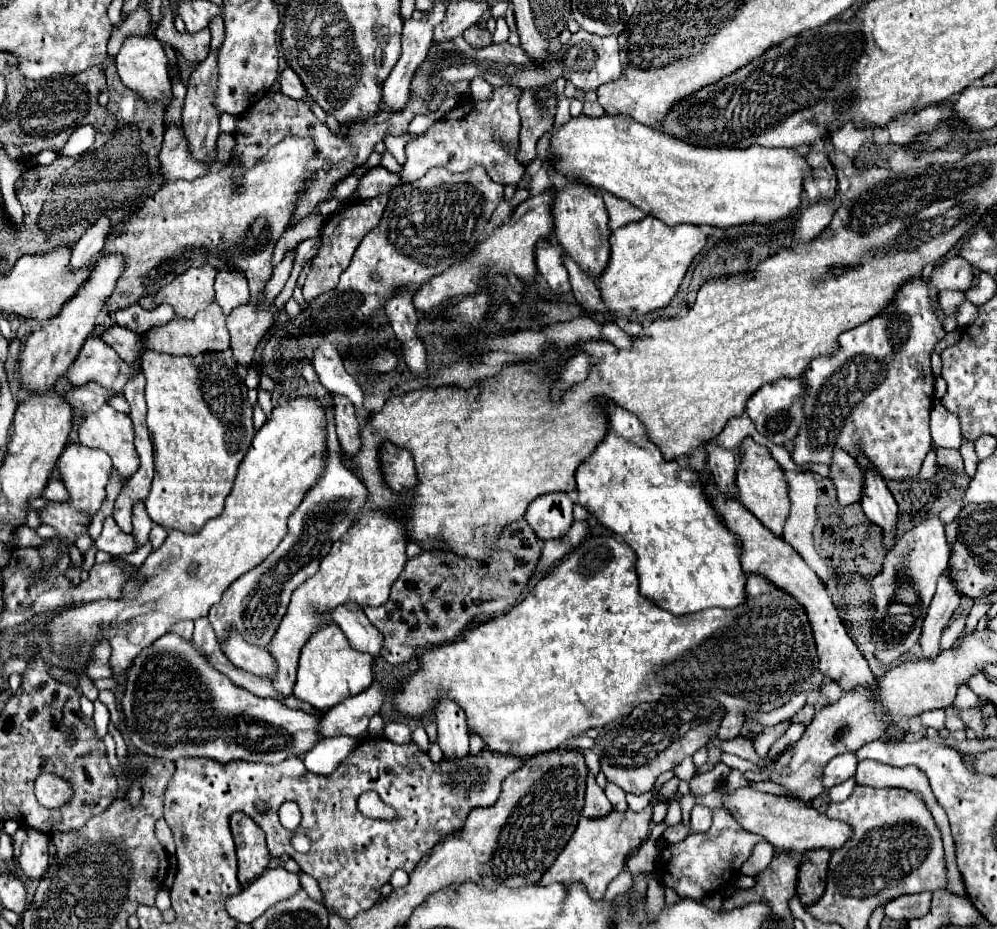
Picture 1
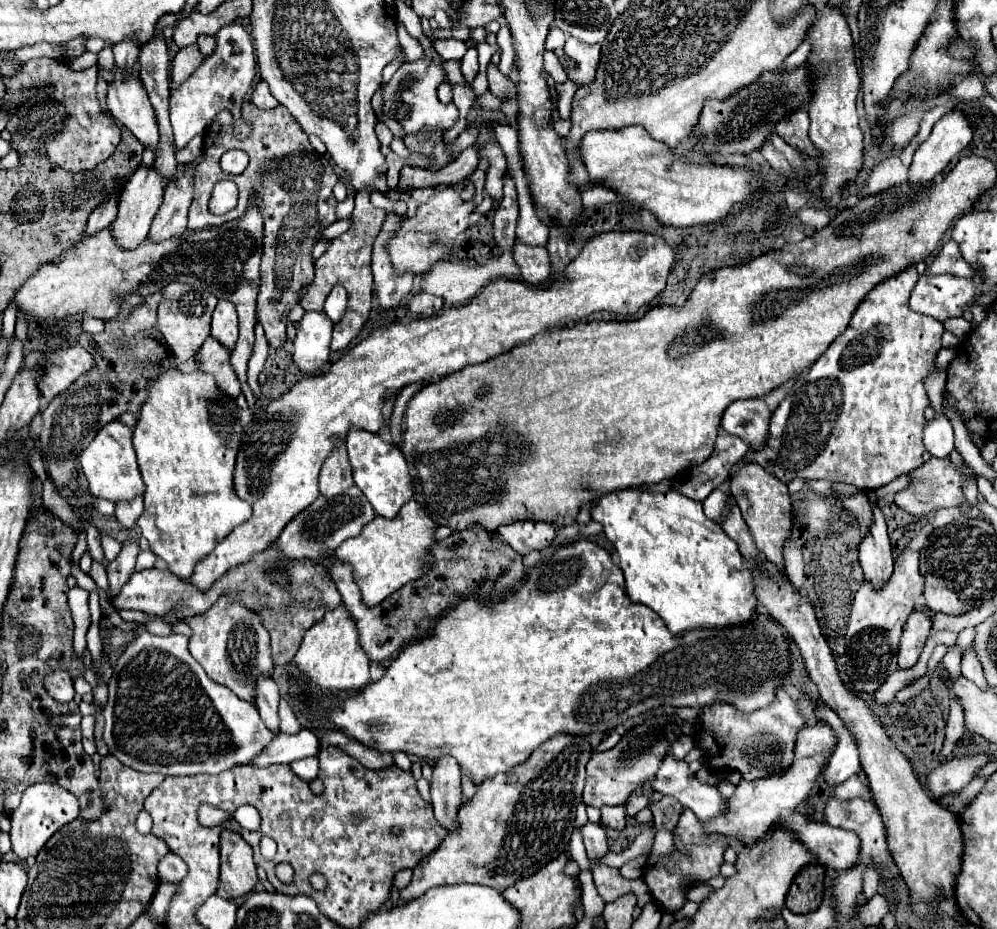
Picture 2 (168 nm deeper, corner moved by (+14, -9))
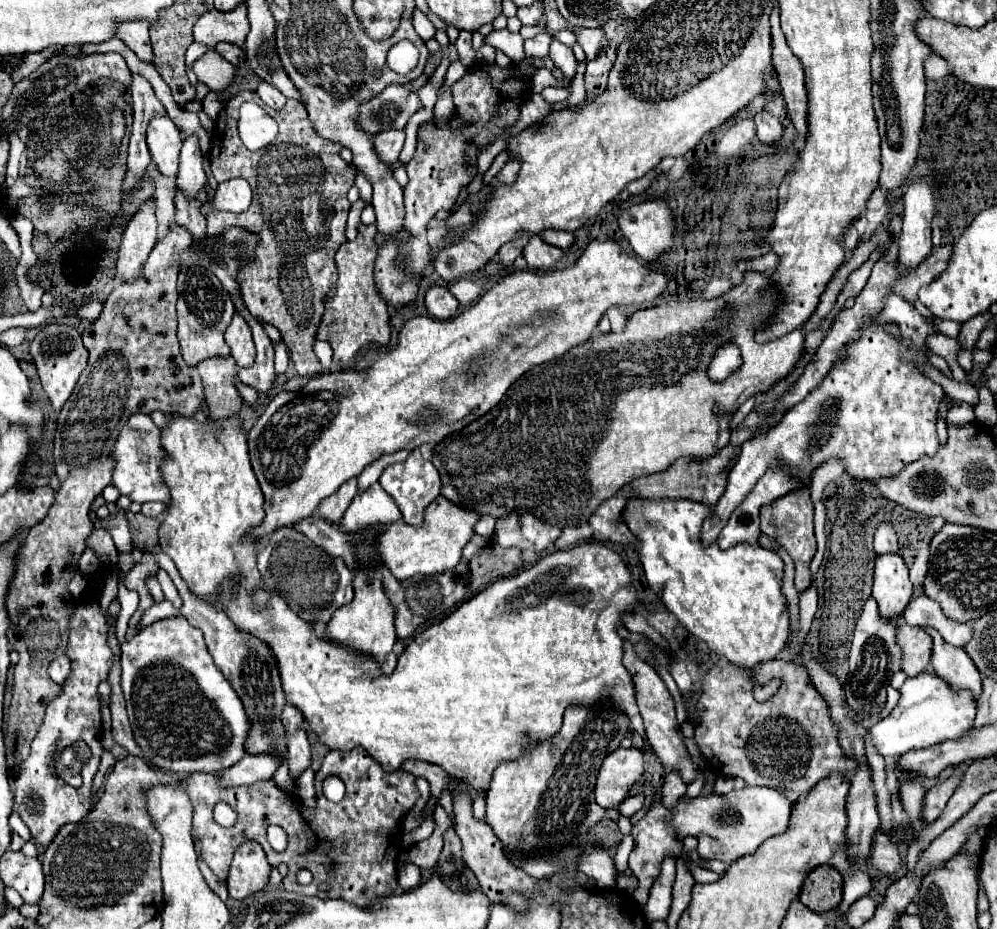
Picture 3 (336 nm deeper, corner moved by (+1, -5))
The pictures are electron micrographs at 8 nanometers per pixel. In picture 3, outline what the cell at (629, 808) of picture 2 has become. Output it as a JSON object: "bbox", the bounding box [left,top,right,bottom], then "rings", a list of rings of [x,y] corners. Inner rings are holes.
{"bbox":[620,794,644,816],"rings":[[[636,794],[636,796],[628,796],[622,804],[620,804],[620,812],[624,814],[624,816],[634,816],[638,810],[642,810],[642,806],[644,806],[644,794]]]}

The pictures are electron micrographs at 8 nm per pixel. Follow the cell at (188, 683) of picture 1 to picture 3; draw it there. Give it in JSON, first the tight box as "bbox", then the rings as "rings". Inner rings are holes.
{"bbox":[122,616,250,774],"rings":[[[184,616],[158,620],[122,644],[122,690],[134,740],[154,766],[174,774],[212,774],[234,766],[246,754],[246,734],[250,734],[246,708],[228,678],[212,662],[202,632],[190,626]]]}

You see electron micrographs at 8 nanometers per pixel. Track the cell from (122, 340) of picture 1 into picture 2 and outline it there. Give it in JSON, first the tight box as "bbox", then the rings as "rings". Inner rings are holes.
{"bbox":[115,498,143,528],"rings":[[[137,498],[133,502],[119,502],[115,508],[115,516],[125,528],[135,526],[141,512],[143,512],[143,498]]]}

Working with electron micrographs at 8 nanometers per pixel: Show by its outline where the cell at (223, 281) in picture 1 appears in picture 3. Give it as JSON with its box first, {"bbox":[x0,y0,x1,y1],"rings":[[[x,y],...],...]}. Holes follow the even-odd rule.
{"bbox":[226,312,256,366],"rings":[[[238,312],[234,314],[234,318],[226,330],[226,344],[230,346],[230,352],[238,366],[250,366],[250,362],[254,362],[256,350],[254,350],[250,326]]]}

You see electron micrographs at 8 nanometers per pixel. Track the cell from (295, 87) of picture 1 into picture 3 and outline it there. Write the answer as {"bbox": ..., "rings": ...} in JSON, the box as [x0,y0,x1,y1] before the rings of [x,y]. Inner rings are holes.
{"bbox":[256,82,286,110],"rings":[[[260,82],[256,94],[264,100],[264,104],[268,104],[274,110],[280,110],[286,104],[286,96],[282,96],[282,92],[274,86],[270,86],[268,82]]]}

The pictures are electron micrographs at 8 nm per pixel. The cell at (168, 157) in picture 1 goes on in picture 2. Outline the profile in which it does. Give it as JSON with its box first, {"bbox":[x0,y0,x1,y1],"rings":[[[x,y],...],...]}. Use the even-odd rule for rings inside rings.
{"bbox":[111,166,165,250],"rings":[[[139,166],[137,172],[127,180],[127,184],[123,186],[123,192],[121,192],[117,220],[111,224],[113,240],[117,242],[117,246],[119,246],[121,250],[133,250],[133,248],[137,248],[137,246],[147,238],[151,220],[155,218],[155,212],[157,212],[159,206],[161,206],[163,190],[165,190],[163,178],[161,178],[161,174],[157,174],[157,170],[153,170],[153,168],[143,168],[143,166]]]}

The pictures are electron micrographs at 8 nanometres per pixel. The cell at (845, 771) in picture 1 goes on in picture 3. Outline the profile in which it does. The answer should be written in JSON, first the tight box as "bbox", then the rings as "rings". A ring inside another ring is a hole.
{"bbox":[868,672,976,758],"rings":[[[922,672],[914,678],[908,678],[900,688],[902,698],[892,714],[868,730],[872,746],[882,758],[898,758],[910,750],[932,746],[950,738],[962,736],[976,716],[976,700],[968,692],[954,692],[944,680],[936,674]]]}

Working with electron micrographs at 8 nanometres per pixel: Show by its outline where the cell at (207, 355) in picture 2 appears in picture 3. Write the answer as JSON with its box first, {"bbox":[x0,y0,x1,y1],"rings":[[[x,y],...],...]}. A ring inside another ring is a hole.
{"bbox":[198,354,244,420],"rings":[[[230,354],[226,358],[206,358],[198,364],[198,372],[204,384],[204,396],[210,408],[210,416],[218,420],[236,414],[244,400],[234,384],[238,372],[234,358]]]}

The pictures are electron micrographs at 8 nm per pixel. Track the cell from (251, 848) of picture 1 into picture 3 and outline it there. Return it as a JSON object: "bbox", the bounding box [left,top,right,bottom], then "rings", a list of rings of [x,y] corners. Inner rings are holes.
{"bbox":[228,840,272,900],"rings":[[[246,840],[234,852],[228,872],[228,892],[234,900],[244,900],[268,884],[272,866],[266,860],[262,846],[254,840]]]}

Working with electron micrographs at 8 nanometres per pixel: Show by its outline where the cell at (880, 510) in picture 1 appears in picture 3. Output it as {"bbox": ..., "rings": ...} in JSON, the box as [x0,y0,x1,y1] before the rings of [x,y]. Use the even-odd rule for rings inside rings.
{"bbox":[872,552,912,618],"rings":[[[900,552],[876,556],[872,596],[878,602],[882,618],[900,614],[912,596],[912,582],[908,580],[908,566]]]}

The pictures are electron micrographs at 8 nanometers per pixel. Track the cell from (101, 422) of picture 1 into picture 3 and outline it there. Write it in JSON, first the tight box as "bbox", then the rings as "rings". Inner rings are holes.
{"bbox":[110,414,170,504],"rings":[[[132,414],[118,436],[110,458],[114,460],[114,474],[112,484],[120,490],[120,494],[128,496],[132,502],[150,502],[158,500],[168,504],[170,492],[160,476],[160,460],[162,460],[162,446],[160,446],[160,428],[150,420],[148,414]]]}

